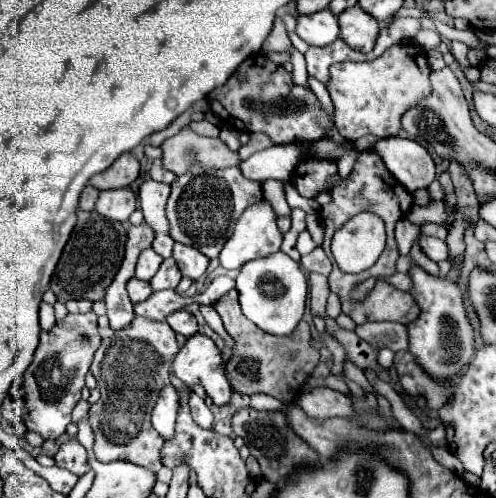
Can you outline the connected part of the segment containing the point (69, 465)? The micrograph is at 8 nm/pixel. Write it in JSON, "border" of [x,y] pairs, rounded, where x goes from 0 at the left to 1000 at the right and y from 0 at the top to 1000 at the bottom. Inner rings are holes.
{"border":[[[143,882],[135,890],[127,890],[111,914],[111,930],[115,938],[139,942],[151,954],[171,954],[179,946],[179,930],[175,930],[175,910],[163,898],[163,890],[155,882]]]}

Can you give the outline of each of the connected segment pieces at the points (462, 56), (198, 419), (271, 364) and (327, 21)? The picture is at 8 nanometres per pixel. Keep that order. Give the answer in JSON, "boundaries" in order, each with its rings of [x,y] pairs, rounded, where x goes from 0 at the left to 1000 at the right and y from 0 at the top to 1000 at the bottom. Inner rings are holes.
{"boundaries":[[[[913,82],[909,86],[909,106],[917,110],[917,118],[921,118],[921,127],[925,127],[925,135],[938,143],[938,118],[942,118],[942,102],[946,102],[946,94],[938,90],[938,86],[929,86],[929,82]]],[[[381,789],[381,821],[385,821],[385,833],[393,841],[393,849],[409,861],[425,861],[429,853],[429,829],[425,821],[413,813],[413,805],[397,793],[397,789]]],[[[466,580],[429,612],[438,620],[442,637],[450,641],[458,669],[474,681],[470,713],[458,725],[462,765],[478,789],[494,789],[494,793],[534,789],[534,793],[558,797],[563,805],[571,805],[579,813],[599,797],[599,789],[607,785],[615,765],[627,757],[635,733],[643,729],[643,705],[635,705],[623,693],[623,681],[627,681],[623,653],[619,653],[619,645],[607,645],[595,657],[595,665],[587,669],[587,677],[542,673],[542,669],[526,665],[522,657],[510,657],[510,649],[486,629],[478,596],[482,596],[478,584]]],[[[639,22],[631,30],[603,30],[599,38],[599,70],[623,90],[659,90],[683,74],[679,34],[663,22]]]]}

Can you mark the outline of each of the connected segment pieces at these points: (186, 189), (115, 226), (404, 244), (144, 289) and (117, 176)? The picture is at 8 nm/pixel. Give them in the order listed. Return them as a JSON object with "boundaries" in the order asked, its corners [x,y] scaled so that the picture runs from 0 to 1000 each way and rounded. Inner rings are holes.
{"boundaries":[[[[389,327],[377,347],[361,351],[345,367],[345,392],[337,408],[337,436],[345,448],[345,476],[369,492],[401,500],[421,520],[442,516],[442,504],[466,476],[466,464],[482,432],[498,420],[502,408],[514,408],[530,396],[526,367],[490,355],[482,335],[454,339],[417,339]]],[[[155,424],[155,452],[143,468],[143,480],[131,492],[131,504],[119,520],[115,544],[103,560],[103,584],[115,592],[119,608],[135,608],[143,600],[208,600],[212,580],[228,564],[232,548],[252,512],[252,480],[256,464],[244,448],[216,448],[192,440],[196,424]]],[[[804,440],[796,456],[796,484],[804,512],[825,512],[833,484],[845,476],[845,456],[837,456],[825,440]]],[[[268,556],[268,560],[256,568],[256,584],[260,584],[260,596],[264,596],[264,604],[268,604],[268,608],[292,604],[292,600],[308,588],[304,572],[300,572],[296,564],[276,560],[276,556]]],[[[248,307],[216,343],[192,351],[179,367],[200,384],[256,376],[280,355],[280,339],[280,323],[264,307]]]]}

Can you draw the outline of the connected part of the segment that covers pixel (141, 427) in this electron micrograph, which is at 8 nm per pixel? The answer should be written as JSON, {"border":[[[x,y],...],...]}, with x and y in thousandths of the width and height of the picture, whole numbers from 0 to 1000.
{"border":[[[272,637],[260,657],[228,665],[228,677],[204,685],[183,733],[204,797],[179,821],[196,926],[224,930],[244,922],[304,946],[321,946],[329,938],[329,878],[304,857],[304,825],[325,777],[341,769],[345,721],[357,705],[353,665],[345,665],[333,645],[300,645],[292,637]]]}

